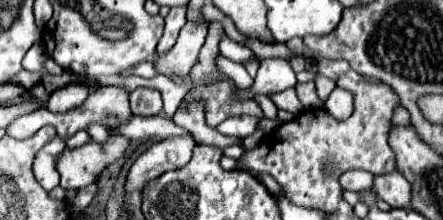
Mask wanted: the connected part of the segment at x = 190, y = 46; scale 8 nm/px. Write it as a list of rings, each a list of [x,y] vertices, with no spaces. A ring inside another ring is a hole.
[[[188,21],[178,35],[176,45],[162,57],[156,57],[154,65],[160,75],[172,77],[178,75],[182,79],[188,77],[190,69],[198,59],[198,51],[204,45],[204,37],[208,33],[206,21]]]

